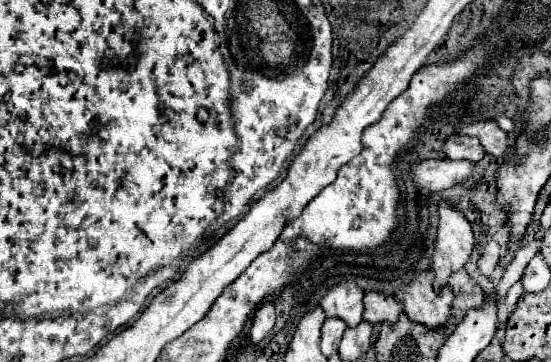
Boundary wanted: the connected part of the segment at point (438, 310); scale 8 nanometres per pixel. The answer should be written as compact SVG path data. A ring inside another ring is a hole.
M433 272L419 274L407 288L399 292L403 310L411 322L419 322L427 328L441 328L451 318L453 292L449 286L437 294L433 290Z

